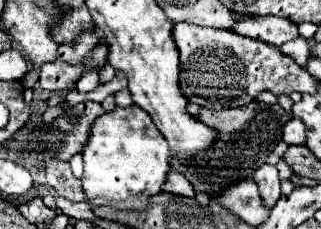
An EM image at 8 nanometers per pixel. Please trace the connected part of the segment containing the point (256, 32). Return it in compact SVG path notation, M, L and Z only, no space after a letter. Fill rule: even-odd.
M244 16L232 26L232 32L274 46L282 46L284 42L290 42L298 36L296 24L280 16Z

